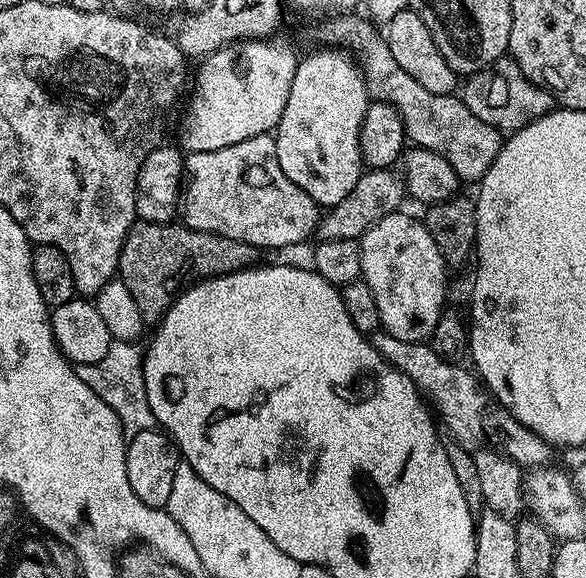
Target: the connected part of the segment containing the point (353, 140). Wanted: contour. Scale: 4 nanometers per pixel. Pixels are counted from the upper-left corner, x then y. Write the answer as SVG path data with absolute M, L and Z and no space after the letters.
M320 47L317 53L297 60L294 83L290 83L290 99L286 99L286 111L282 111L282 119L274 130L278 163L282 171L286 171L286 179L298 183L298 187L302 187L302 191L321 207L342 203L342 199L354 191L354 183L358 183L361 173L365 172L359 149L359 131L369 104L368 88L360 67L343 48Z

